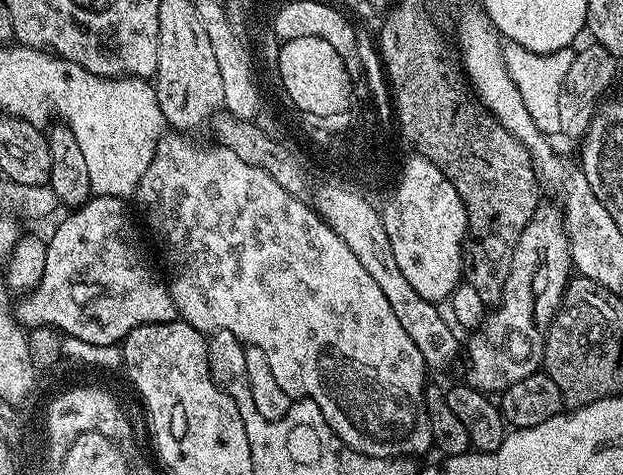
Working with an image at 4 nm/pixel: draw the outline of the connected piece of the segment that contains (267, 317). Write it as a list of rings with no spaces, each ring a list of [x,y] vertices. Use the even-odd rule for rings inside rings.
[[[171,130],[160,136],[159,145],[155,148],[153,162],[149,162],[149,170],[141,178],[141,182],[134,190],[133,201],[139,207],[143,220],[147,223],[149,231],[155,235],[155,240],[164,248],[163,256],[167,259],[167,268],[171,271],[169,275],[169,287],[171,297],[175,303],[175,311],[187,324],[192,324],[198,332],[210,334],[229,330],[244,345],[252,344],[257,350],[265,353],[269,358],[269,367],[273,369],[273,378],[277,378],[281,390],[289,394],[292,401],[312,400],[321,406],[325,414],[325,422],[335,431],[337,438],[345,442],[353,450],[357,450],[366,456],[373,458],[420,458],[427,451],[432,451],[431,423],[427,417],[427,386],[429,383],[429,369],[425,358],[421,358],[421,350],[413,346],[409,334],[397,322],[397,314],[393,314],[393,306],[389,306],[385,294],[381,294],[377,282],[369,278],[365,266],[357,262],[357,254],[333,234],[331,227],[315,213],[310,203],[302,204],[304,201],[298,196],[289,194],[273,182],[265,170],[257,166],[249,166],[242,158],[237,158],[233,150],[222,146],[215,148],[202,148],[194,144],[191,138]]]

